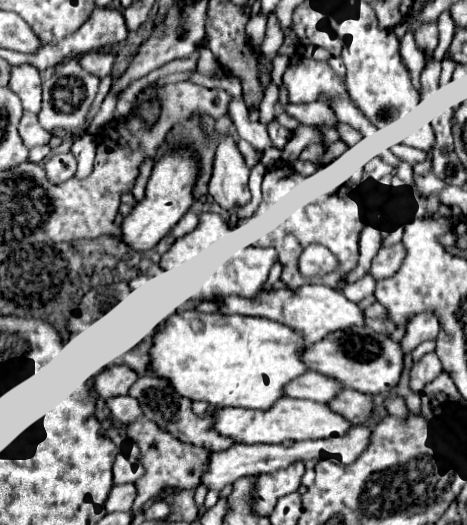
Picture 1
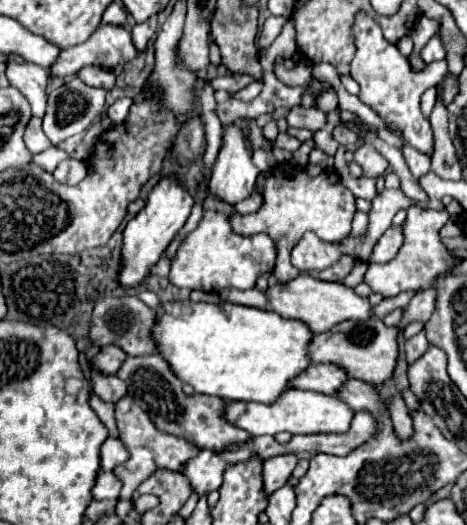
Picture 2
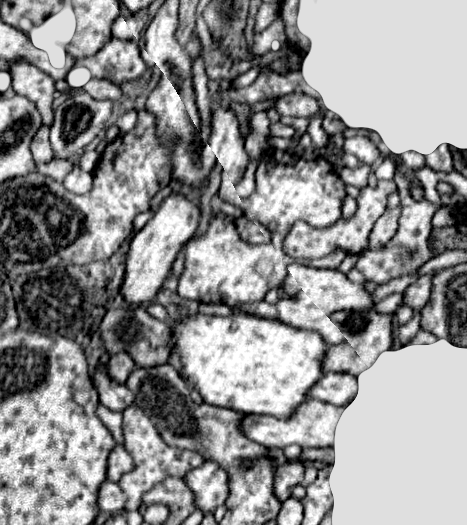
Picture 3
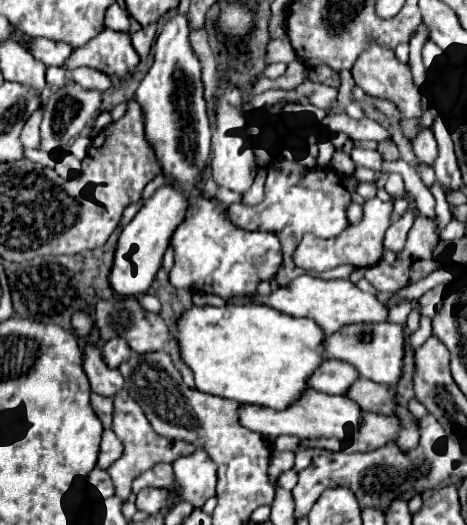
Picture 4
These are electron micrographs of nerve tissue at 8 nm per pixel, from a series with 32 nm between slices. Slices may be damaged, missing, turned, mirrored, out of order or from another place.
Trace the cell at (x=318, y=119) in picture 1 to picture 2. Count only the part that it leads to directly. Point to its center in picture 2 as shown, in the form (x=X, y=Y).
(x=313, y=119)

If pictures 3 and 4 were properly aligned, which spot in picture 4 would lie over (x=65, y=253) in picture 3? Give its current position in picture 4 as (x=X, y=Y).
(x=57, y=242)

